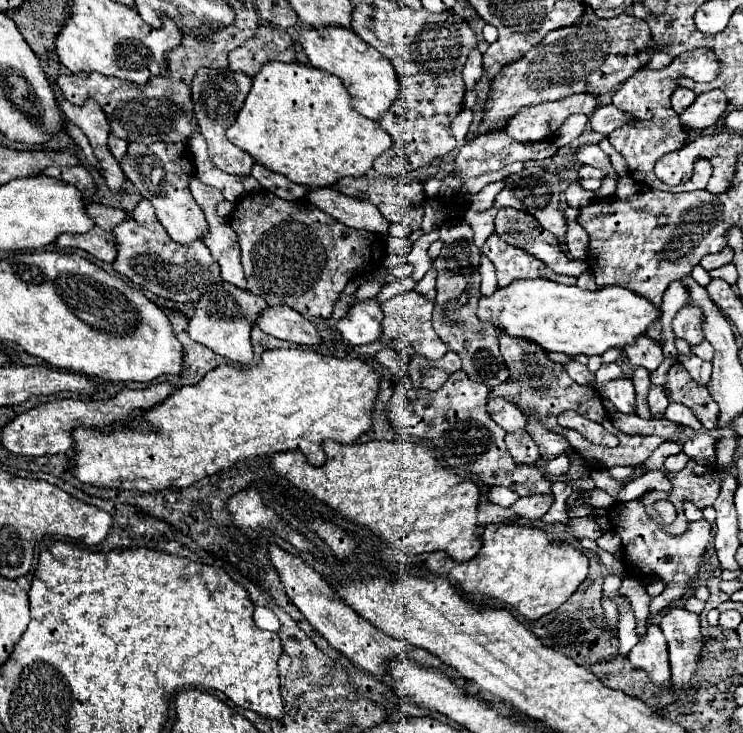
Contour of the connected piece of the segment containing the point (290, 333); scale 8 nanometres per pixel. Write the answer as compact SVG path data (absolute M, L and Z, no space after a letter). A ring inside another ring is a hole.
M268 307L258 317L256 325L264 333L276 339L286 339L296 345L320 345L322 343L318 329L290 307Z

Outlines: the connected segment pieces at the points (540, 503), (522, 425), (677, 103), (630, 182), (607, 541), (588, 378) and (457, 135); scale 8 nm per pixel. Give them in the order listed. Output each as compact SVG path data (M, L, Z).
M540 495L520 497L510 509L524 519L540 519L550 509L550 499L540 499Z
M488 397L488 409L490 417L508 433L524 431L526 429L526 417L514 407L514 403L506 403L506 399L490 399Z
M676 87L674 93L672 93L672 107L676 113L680 113L684 107L688 107L692 101L694 101L696 93L686 89L686 87Z
M628 175L626 177L620 177L618 181L618 189L616 189L616 199L624 199L624 201L630 201L632 196L638 193L640 185L633 179L630 179Z
M608 531L608 533L604 533L602 537L598 537L598 539L596 539L596 545L598 545L602 551L610 553L610 555L616 555L616 549L622 547L622 543L620 543L618 535L614 535L614 531Z
M572 361L572 363L566 365L566 369L568 369L568 375L570 375L576 383L580 383L580 385L590 385L590 383L594 383L594 375L588 373L588 369L586 369L584 365Z
M462 109L462 113L454 117L454 121L450 123L450 131L454 133L454 139L456 139L456 141L464 141L464 139L466 139L468 125L470 125L472 117L474 117L474 115L472 115L470 109Z

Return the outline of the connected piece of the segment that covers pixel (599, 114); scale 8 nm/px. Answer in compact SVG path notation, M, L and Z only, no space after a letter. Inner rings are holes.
M602 105L592 113L590 125L596 133L612 133L614 129L626 125L626 123L634 123L632 117L628 117L628 113L620 111L616 105Z

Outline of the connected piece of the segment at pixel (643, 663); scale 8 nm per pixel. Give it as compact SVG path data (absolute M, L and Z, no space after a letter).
M648 623L646 639L642 639L638 645L632 647L632 651L628 653L628 661L636 669L646 671L654 685L660 685L660 687L670 685L668 649L666 649L666 639L660 627Z

